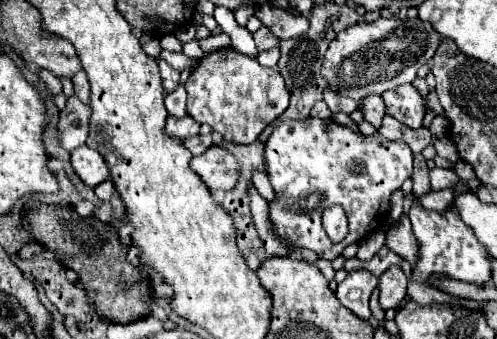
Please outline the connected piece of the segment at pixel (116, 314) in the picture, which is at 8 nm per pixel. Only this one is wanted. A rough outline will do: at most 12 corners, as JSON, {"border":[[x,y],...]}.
{"border":[[62,205],[20,223],[110,323],[150,313],[114,227]]}

